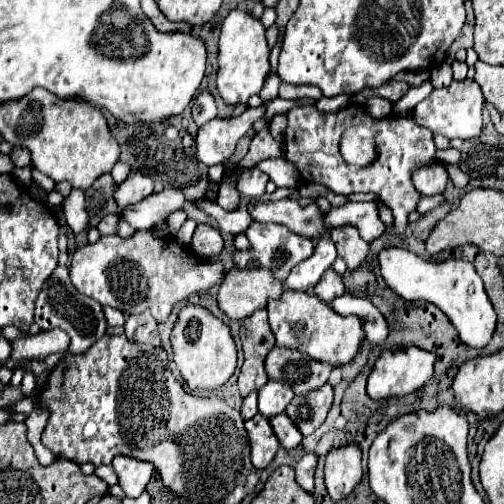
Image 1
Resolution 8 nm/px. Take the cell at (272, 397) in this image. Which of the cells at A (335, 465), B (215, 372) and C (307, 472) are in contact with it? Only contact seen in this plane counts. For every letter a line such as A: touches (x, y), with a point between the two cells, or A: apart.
A: apart
B: apart
C: apart

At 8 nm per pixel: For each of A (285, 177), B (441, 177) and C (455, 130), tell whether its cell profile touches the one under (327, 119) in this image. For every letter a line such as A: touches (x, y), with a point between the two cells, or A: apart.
A: touches (295, 168)
B: touches (412, 179)
C: touches (421, 126)

